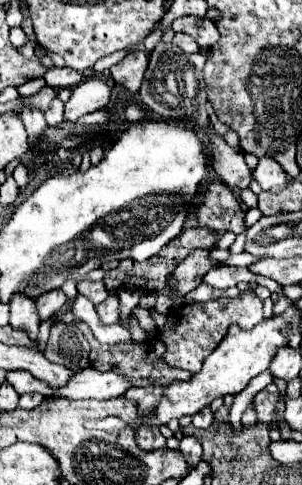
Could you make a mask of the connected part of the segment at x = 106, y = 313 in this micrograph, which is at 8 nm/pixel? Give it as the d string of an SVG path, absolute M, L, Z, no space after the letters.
M108 296L102 304L96 306L96 310L98 310L98 316L104 324L114 324L120 318L120 302L116 296Z

